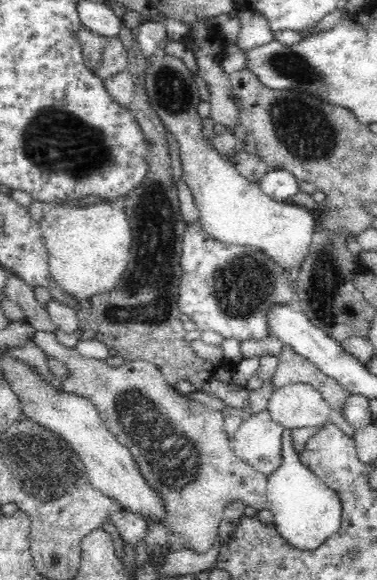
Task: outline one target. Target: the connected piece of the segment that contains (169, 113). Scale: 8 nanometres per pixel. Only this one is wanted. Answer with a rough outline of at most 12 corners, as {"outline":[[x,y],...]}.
{"outline":[[157,50],[147,102],[181,148],[181,180],[223,244],[293,276],[311,206],[271,200],[203,134],[197,78]]}

